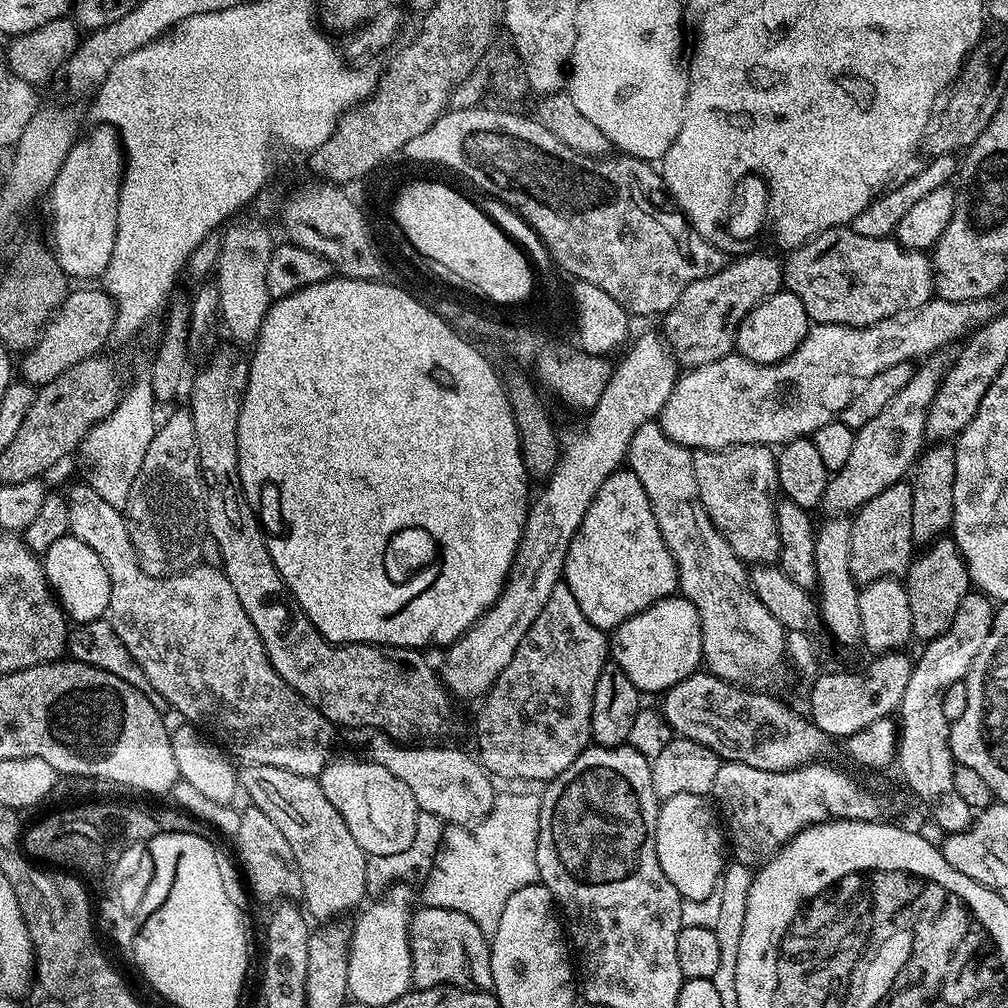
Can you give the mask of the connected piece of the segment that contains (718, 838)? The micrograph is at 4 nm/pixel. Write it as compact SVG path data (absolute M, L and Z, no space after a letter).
M676 794L661 803L656 823L655 844L663 873L683 899L698 902L707 901L710 893L717 889L723 875L724 852L726 856L721 825L706 803L707 799L700 795Z

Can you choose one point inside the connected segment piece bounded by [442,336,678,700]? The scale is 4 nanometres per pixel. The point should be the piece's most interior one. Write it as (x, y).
(635, 393)

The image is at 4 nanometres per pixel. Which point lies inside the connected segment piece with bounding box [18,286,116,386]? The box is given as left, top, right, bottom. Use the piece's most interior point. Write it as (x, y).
(81, 324)

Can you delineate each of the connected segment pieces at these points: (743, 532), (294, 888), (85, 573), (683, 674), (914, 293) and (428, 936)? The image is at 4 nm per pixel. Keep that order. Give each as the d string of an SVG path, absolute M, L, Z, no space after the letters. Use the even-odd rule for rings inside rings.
M735 444L731 448L702 448L692 452L694 479L706 514L745 565L775 565L780 559L780 535L776 529L777 453L766 444Z
M248 806L240 812L238 830L234 833L236 840L236 856L244 867L244 876L252 887L252 892L260 900L271 902L292 902L302 893L300 872L296 868L296 861L292 859L290 842L282 835L282 830L262 814L262 810Z
M71 534L68 542L68 535L63 536L62 542L54 542L54 546L50 546L50 550L43 553L42 563L48 587L52 589L69 621L76 623L77 620L77 625L83 626L101 619L108 612L110 574L102 558L86 542Z
M681 594L654 602L610 632L611 659L644 694L667 692L701 667L703 655L698 610Z
M841 226L839 228L831 228L825 232L819 232L807 244L801 244L800 247L791 249L787 256L788 261L785 259L782 264L784 273L783 287L796 295L798 302L802 302L802 306L806 310L808 319L812 324L848 324L852 328L866 328L869 324L876 324L880 320L888 320L892 316L898 316L907 313L909 310L918 309L923 304L927 304L934 296L932 262L925 253L904 248L894 238L862 238L862 234L854 234L851 226Z
M420 906L408 922L408 945L412 955L412 983L417 989L455 986L484 990L492 978L490 940L466 914L449 908Z

